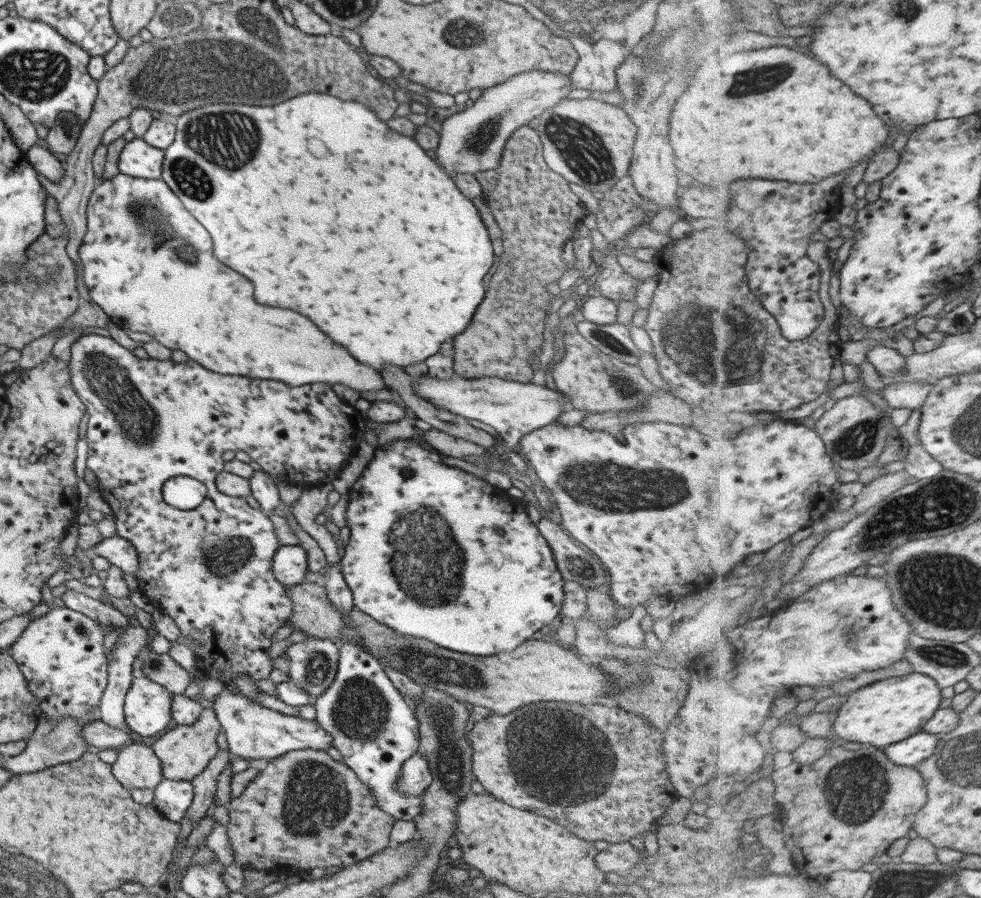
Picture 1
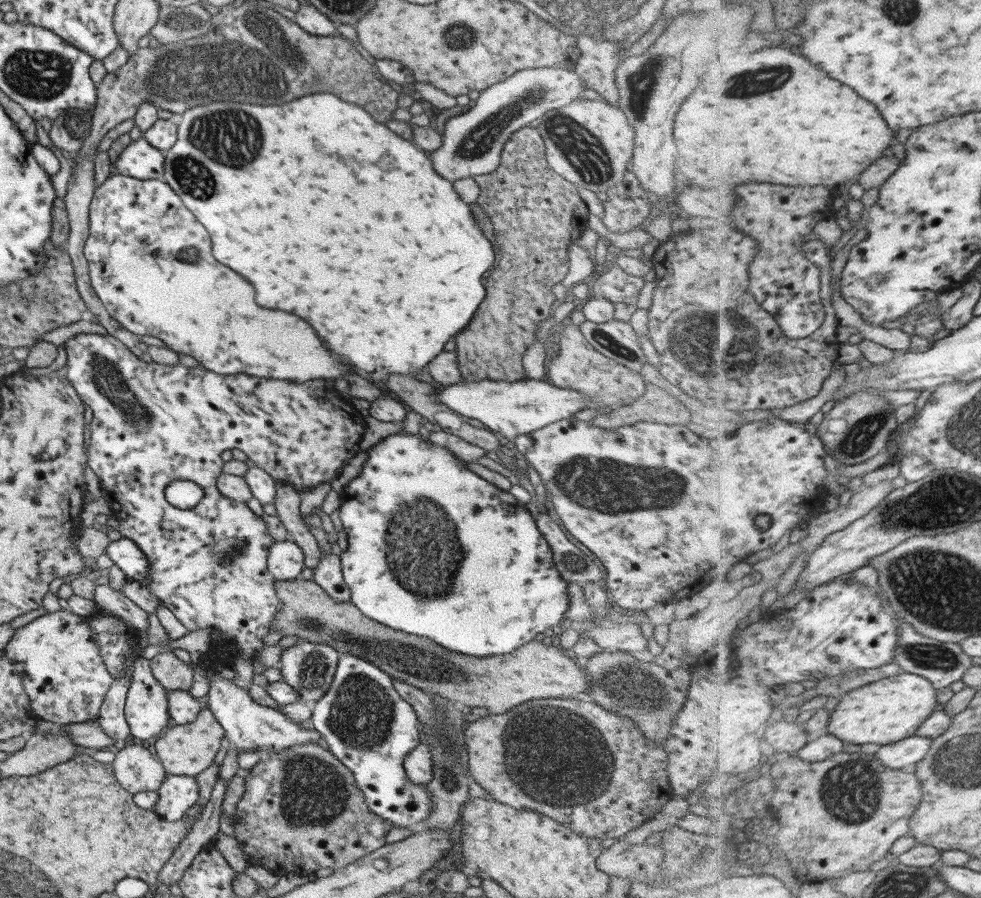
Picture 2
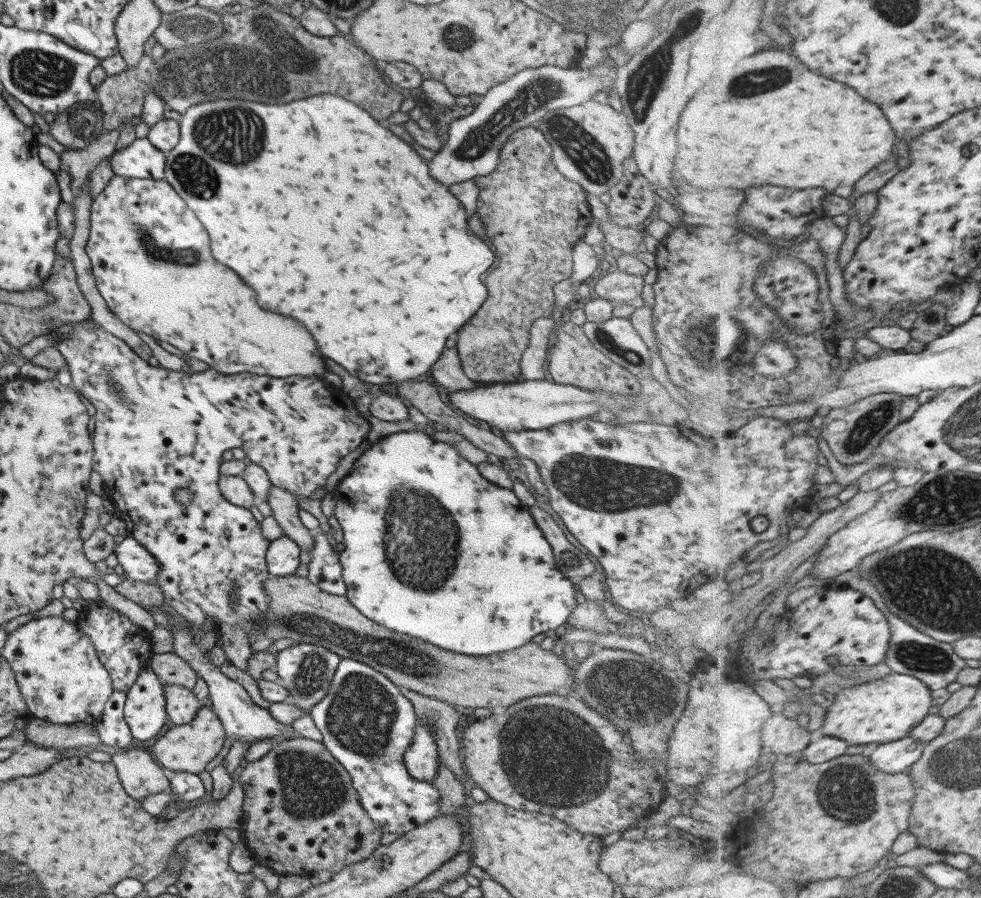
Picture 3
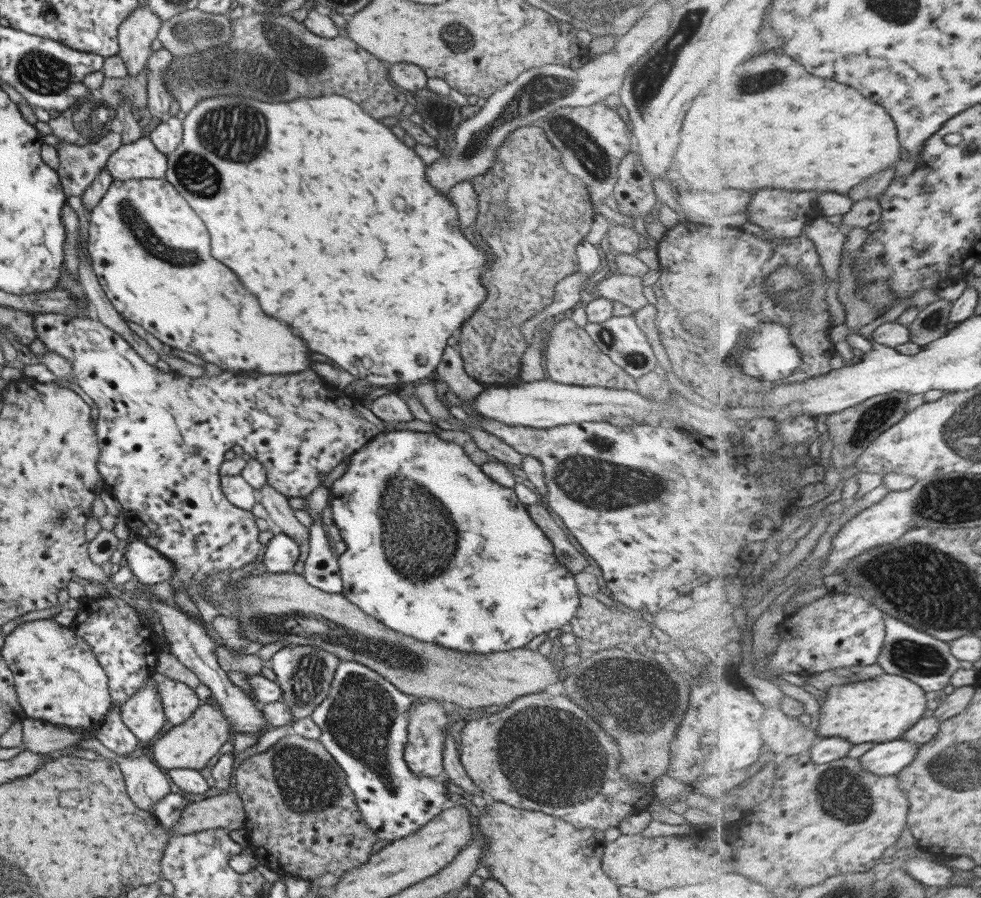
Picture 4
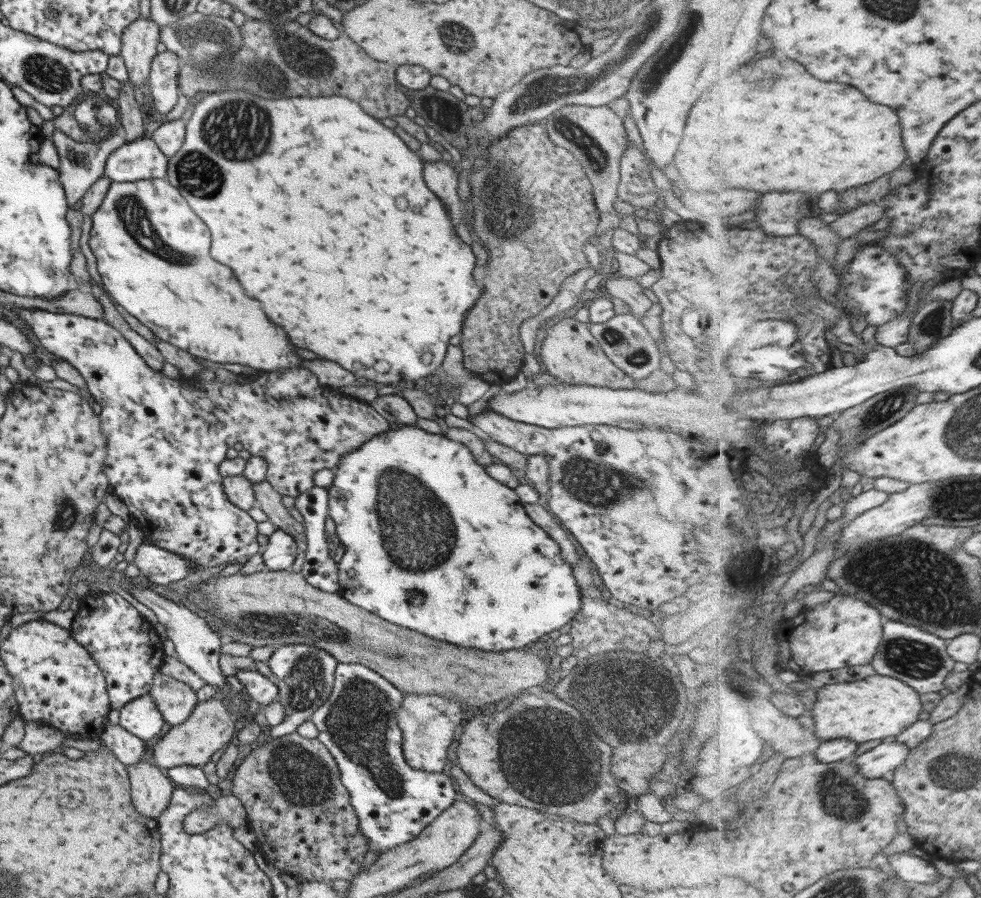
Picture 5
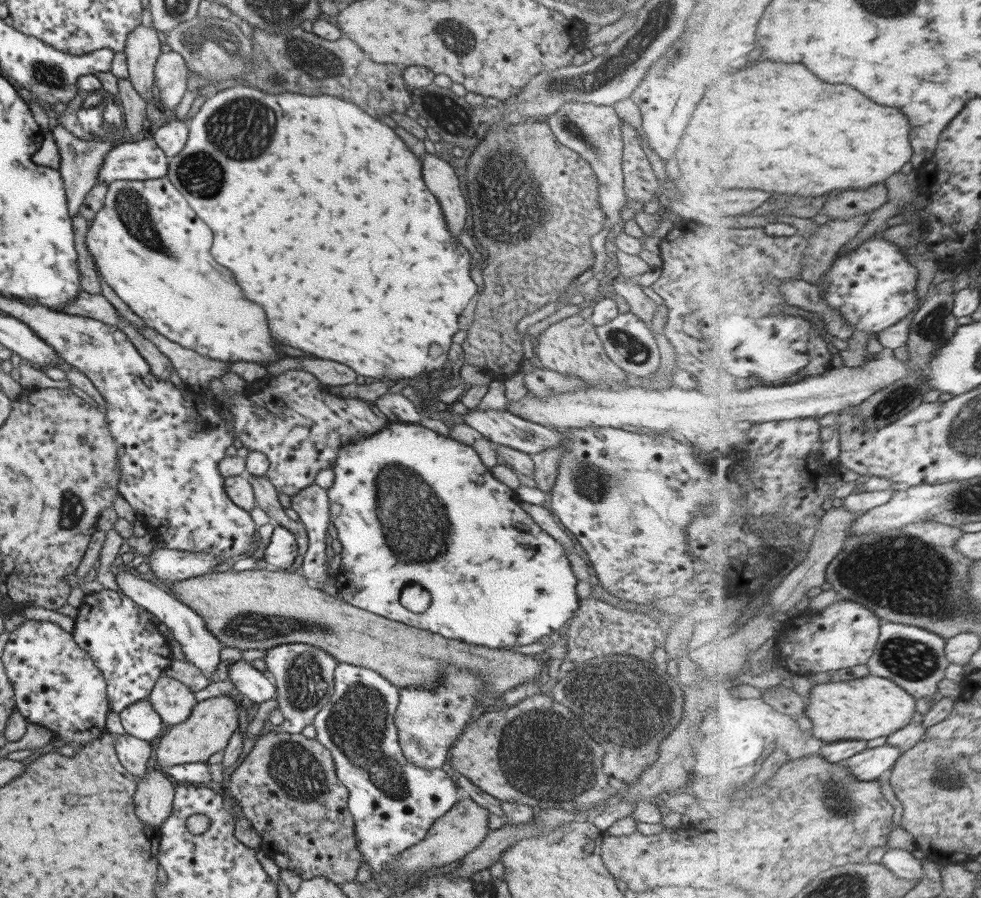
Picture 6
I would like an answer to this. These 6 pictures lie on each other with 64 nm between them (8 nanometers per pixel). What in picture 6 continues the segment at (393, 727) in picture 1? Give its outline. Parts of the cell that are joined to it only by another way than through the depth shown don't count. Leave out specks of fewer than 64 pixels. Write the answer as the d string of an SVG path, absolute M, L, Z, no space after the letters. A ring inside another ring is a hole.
M345 663L337 664L332 679L333 694L315 714L312 722L316 732L314 739L330 753L336 777L347 789L347 809L354 820L356 847L362 862L369 864L372 872L380 872L384 864L396 862L394 856L426 837L432 822L458 802L457 788L442 769L425 770L413 766L403 756L392 720L398 703L396 686L371 670Z

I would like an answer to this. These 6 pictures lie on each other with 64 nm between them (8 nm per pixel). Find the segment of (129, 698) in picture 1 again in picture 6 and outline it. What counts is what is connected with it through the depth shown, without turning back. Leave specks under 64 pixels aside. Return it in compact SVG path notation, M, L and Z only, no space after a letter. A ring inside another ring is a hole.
M147 699L138 700L118 712L126 734L139 740L150 741L159 736L161 720Z

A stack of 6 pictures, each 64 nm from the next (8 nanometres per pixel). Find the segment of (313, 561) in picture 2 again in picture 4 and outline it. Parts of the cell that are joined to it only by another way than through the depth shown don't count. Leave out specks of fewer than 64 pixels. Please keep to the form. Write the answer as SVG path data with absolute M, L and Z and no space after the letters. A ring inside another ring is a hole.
M267 484L255 490L256 502L267 512L268 522L278 533L291 538L299 548L298 560L307 558L309 542L308 528L299 524L293 515L293 509L287 504L288 497Z

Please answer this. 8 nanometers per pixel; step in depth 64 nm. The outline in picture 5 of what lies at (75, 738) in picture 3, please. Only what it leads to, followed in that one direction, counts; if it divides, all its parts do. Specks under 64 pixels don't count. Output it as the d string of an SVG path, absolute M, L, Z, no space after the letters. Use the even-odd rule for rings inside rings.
M24 721L24 736L14 746L28 754L48 754L53 748L57 748L63 739L67 738L60 730L45 725L40 721Z

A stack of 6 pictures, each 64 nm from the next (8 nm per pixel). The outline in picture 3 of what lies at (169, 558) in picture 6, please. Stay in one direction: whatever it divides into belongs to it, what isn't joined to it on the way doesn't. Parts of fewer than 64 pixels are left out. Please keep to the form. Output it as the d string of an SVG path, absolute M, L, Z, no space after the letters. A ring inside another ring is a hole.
M125 537L120 544L115 545L115 549L111 554L115 555L117 564L121 566L126 577L138 582L154 583L160 571L157 560L141 544L137 544L133 538Z

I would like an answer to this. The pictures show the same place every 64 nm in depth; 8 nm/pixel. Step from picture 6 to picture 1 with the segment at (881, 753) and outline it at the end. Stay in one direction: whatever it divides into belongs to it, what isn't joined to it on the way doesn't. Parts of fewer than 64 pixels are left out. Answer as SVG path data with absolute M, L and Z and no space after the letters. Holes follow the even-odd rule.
M923 730L901 742L887 745L885 752L891 762L901 766L918 766L927 760L938 747L942 734L931 734Z

